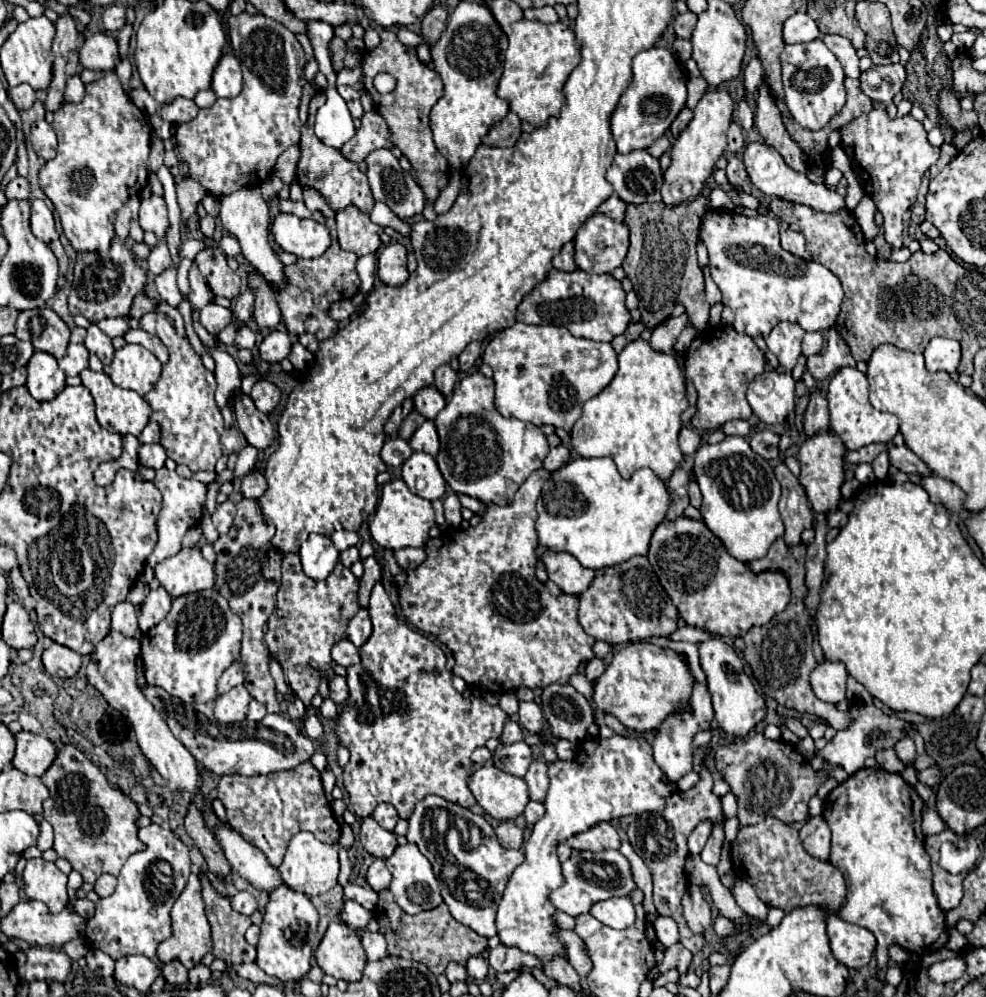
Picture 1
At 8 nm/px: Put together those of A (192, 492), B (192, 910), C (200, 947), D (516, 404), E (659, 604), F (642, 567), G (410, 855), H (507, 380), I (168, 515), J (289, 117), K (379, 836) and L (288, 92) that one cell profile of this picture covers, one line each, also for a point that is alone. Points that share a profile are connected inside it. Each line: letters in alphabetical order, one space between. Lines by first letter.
A I
B C
D H
E F
G
J L
K

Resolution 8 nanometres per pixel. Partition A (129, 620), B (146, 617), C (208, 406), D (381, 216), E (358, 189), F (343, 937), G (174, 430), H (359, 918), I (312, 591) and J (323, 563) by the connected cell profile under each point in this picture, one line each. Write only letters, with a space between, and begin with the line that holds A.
A
B
C G
D
E
F
H
I
J

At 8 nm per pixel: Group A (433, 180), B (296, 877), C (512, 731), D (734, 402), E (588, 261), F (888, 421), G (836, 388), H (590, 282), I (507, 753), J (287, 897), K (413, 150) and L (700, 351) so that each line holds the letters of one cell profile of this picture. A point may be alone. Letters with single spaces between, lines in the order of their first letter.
A K
B
C
D L
E
F G
H
I
J

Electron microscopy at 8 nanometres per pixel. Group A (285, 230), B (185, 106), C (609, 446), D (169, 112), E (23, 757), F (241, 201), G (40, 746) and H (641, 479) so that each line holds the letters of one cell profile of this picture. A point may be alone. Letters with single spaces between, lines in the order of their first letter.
A
B D
C
E G
F
H

